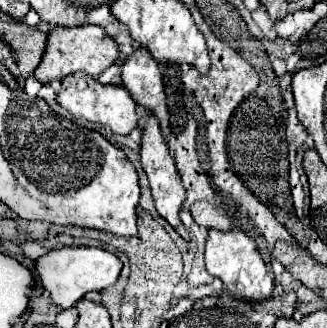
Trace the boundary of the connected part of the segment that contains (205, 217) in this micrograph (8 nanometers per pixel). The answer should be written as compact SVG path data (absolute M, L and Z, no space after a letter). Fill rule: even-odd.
M195 202L191 206L191 216L195 224L205 226L205 228L215 228L215 230L231 230L231 222L227 216L223 216L217 206L209 202Z

